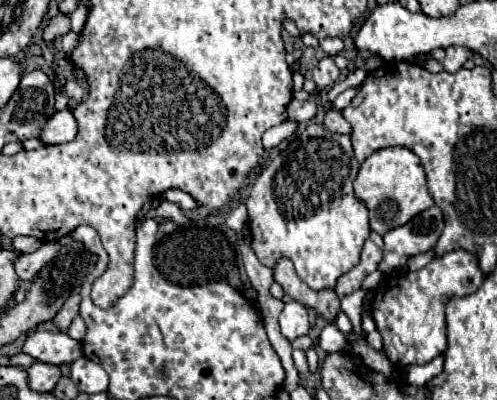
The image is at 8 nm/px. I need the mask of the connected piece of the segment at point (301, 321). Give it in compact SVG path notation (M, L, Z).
M298 301L286 303L280 313L280 333L288 341L294 341L296 337L308 335L308 331L310 331L308 309L304 305L300 305Z

